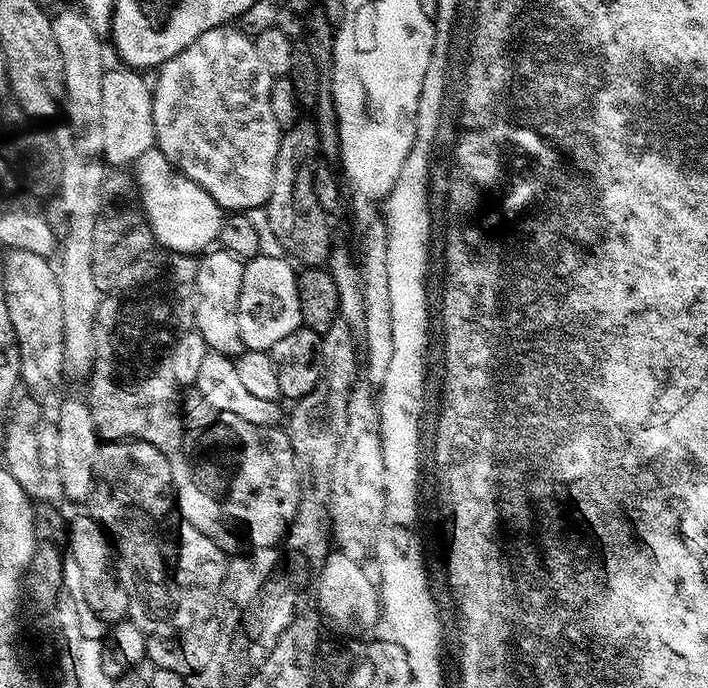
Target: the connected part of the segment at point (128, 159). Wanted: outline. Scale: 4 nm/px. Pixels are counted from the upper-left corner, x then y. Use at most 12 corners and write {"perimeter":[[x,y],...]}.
{"perimeter":[[139,71],[102,78],[103,159],[154,147],[152,88]]}

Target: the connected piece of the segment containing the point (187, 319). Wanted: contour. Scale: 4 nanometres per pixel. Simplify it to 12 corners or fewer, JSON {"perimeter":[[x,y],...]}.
{"perimeter":[[152,250],[105,295],[86,401],[104,442],[171,458],[170,366],[196,256]]}

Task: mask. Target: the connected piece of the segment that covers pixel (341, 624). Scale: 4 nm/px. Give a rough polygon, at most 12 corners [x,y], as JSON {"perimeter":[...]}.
{"perimeter":[[329,551],[318,611],[336,632],[364,636],[382,620],[365,565]]}

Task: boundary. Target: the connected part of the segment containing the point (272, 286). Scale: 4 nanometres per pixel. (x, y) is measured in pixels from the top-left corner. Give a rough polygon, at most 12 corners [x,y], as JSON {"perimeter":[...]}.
{"perimeter":[[245,263],[238,334],[269,351],[302,327],[297,269]]}

